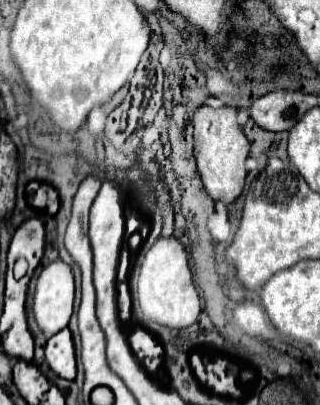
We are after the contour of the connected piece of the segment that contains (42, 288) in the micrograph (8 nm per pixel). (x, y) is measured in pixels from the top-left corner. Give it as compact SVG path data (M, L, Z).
M53 261L43 267L35 289L35 321L47 337L67 327L73 313L75 279L71 265Z

